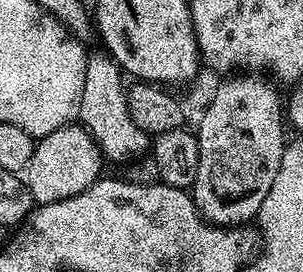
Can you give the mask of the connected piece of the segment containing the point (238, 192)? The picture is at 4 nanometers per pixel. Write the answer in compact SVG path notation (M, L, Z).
M236 73L221 79L224 80L217 85L216 92L200 119L200 131L196 135L198 177L194 177L190 194L200 214L208 222L215 223L218 227L238 227L255 220L258 209L262 209L262 201L266 201L266 193L270 193L274 185L274 177L282 165L282 153L286 146L286 115L282 110L282 95L271 87L273 84L263 74Z

